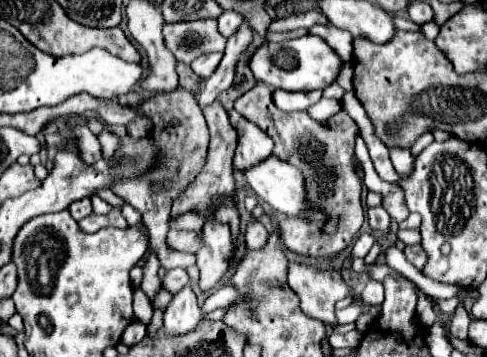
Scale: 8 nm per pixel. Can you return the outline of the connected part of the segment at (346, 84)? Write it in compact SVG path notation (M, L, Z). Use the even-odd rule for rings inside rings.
M346 63L338 75L338 85L344 89L344 91L352 91L352 65Z

